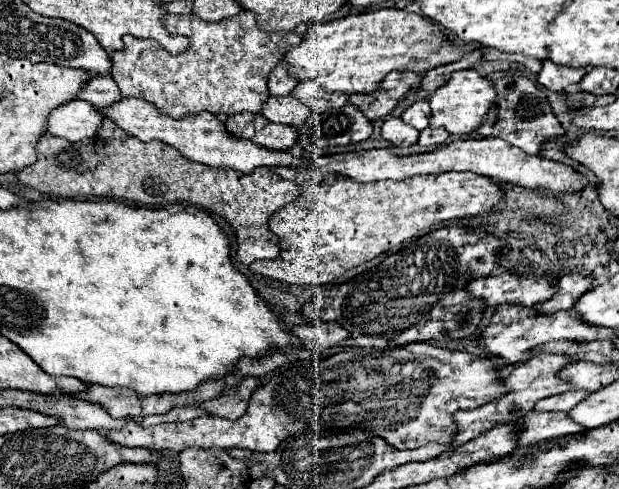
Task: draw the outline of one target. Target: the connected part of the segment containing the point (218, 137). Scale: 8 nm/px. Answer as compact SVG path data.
M136 97L122 99L122 101L114 103L112 107L100 109L100 111L106 117L110 117L112 121L116 121L116 125L120 125L126 133L130 133L142 141L160 139L162 143L176 147L190 161L198 161L198 163L212 165L212 167L232 167L242 173L252 173L256 167L278 167L278 165L294 167L294 165L300 165L300 161L304 161L304 157L294 157L290 151L272 151L272 149L260 147L248 139L236 139L232 133L228 133L228 129L212 113L198 113L196 117L174 119L174 117L162 113L160 109L156 109L156 105L152 105L144 99L136 99Z

